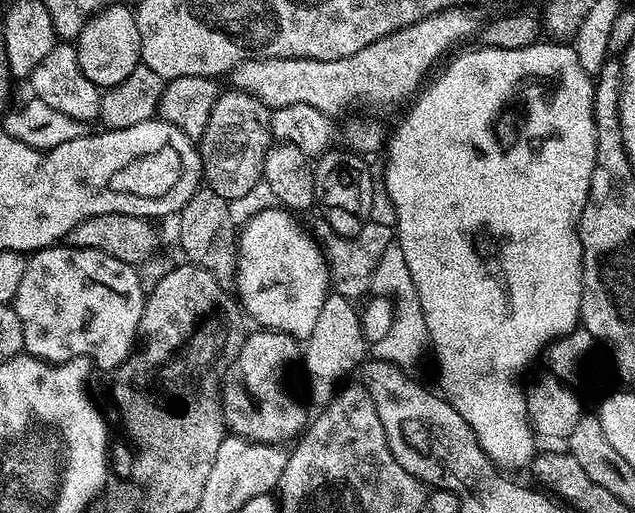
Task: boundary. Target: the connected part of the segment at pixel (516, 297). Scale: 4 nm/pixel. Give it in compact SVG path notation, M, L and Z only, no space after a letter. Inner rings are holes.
M541 40L535 46L517 50L481 45L475 49L464 50L457 58L449 57L443 63L444 71L411 99L412 107L405 112L404 119L397 124L393 134L391 131L386 142L388 167L384 170L384 190L396 213L394 238L406 255L406 268L410 268L414 288L418 288L422 316L426 316L430 350L436 353L439 389L443 397L456 409L458 416L470 424L478 444L493 464L500 468L527 467L534 457L534 435L528 423L528 399L525 387L520 387L520 373L535 360L539 350L541 353L548 343L560 338L580 322L584 265L579 224L590 192L590 176L594 172L594 78L584 71L582 64L578 64L578 56L571 44Z

